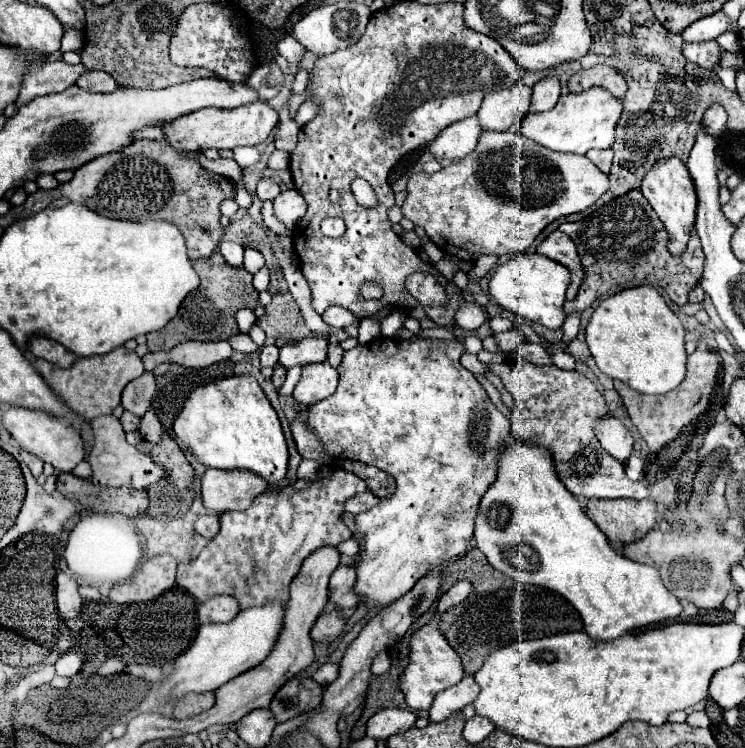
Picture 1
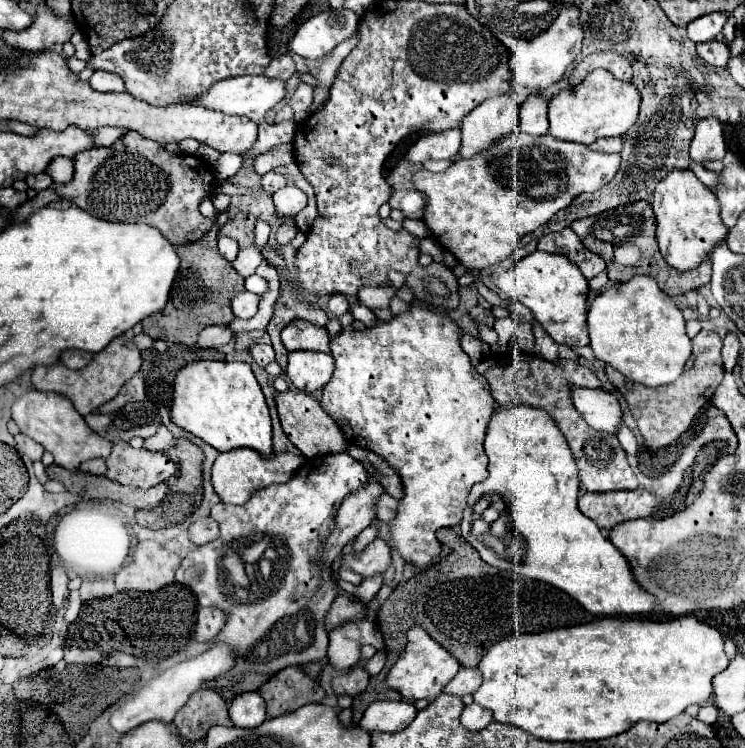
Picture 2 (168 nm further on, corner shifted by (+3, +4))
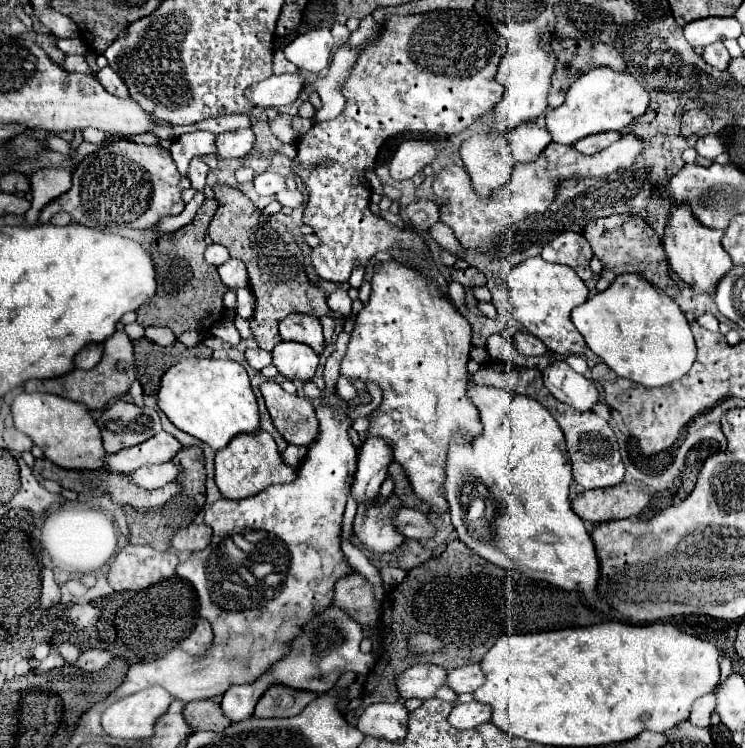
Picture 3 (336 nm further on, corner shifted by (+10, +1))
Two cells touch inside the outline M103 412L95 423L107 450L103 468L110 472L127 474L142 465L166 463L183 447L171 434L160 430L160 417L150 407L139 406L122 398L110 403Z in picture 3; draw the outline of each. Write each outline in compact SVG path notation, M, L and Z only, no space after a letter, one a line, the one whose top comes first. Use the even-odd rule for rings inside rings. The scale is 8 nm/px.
M125 398L110 403L95 420L107 454L139 445L160 432L160 417L154 409L128 402Z
M160 430L139 445L121 449L114 454L107 454L103 468L110 472L127 474L142 465L166 463L181 447L183 445L175 437Z

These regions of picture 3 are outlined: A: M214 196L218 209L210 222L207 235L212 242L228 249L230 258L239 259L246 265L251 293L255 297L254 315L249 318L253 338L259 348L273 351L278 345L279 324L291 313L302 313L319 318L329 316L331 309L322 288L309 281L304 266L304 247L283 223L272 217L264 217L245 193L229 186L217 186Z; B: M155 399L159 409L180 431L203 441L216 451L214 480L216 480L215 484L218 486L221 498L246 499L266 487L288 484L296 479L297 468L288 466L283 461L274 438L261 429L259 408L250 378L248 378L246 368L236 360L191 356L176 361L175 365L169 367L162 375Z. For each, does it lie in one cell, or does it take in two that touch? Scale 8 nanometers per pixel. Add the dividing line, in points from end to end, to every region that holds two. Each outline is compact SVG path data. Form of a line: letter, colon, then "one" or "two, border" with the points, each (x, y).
A: one
B: two, border (260, 427), (255, 433), (243, 433), (235, 436), (216, 452)

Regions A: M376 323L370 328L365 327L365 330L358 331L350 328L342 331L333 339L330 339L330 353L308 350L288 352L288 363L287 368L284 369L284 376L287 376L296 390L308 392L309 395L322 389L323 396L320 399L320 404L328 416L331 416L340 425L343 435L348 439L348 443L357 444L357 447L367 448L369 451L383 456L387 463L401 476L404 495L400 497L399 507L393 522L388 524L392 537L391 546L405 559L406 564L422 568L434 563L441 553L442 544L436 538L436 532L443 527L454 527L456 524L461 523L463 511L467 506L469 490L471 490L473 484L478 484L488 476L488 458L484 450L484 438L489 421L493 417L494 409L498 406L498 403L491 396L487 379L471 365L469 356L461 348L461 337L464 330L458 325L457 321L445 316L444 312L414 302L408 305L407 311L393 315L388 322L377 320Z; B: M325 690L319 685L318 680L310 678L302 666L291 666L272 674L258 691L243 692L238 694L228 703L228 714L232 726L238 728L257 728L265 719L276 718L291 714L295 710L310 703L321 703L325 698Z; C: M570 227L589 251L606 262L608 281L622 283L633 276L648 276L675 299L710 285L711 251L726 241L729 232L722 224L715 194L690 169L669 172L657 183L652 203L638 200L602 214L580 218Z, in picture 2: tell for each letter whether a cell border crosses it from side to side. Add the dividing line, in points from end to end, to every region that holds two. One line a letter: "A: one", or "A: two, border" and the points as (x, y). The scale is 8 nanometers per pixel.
A: two, border (330, 353), (334, 368), (322, 388)
B: two, border (258, 691), (265, 705), (265, 714), (268, 717)
C: two, border (652, 203), (655, 241), (667, 263), (684, 272), (708, 258)

